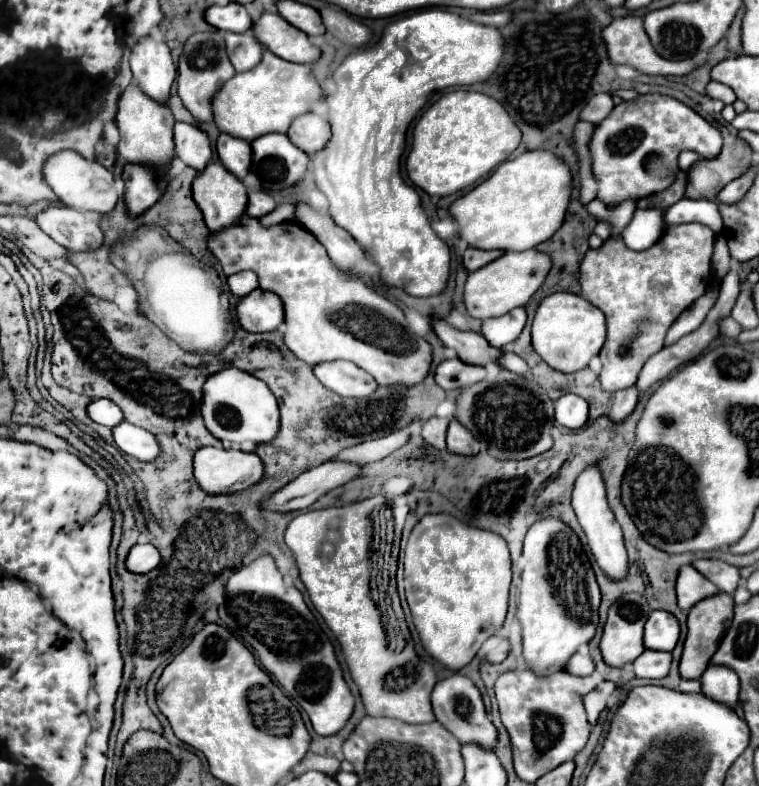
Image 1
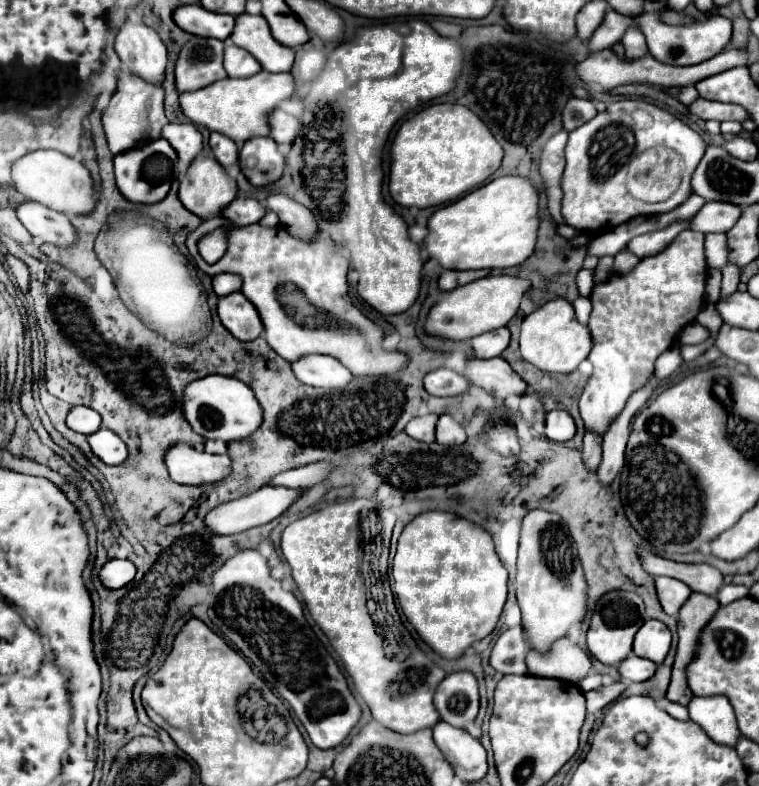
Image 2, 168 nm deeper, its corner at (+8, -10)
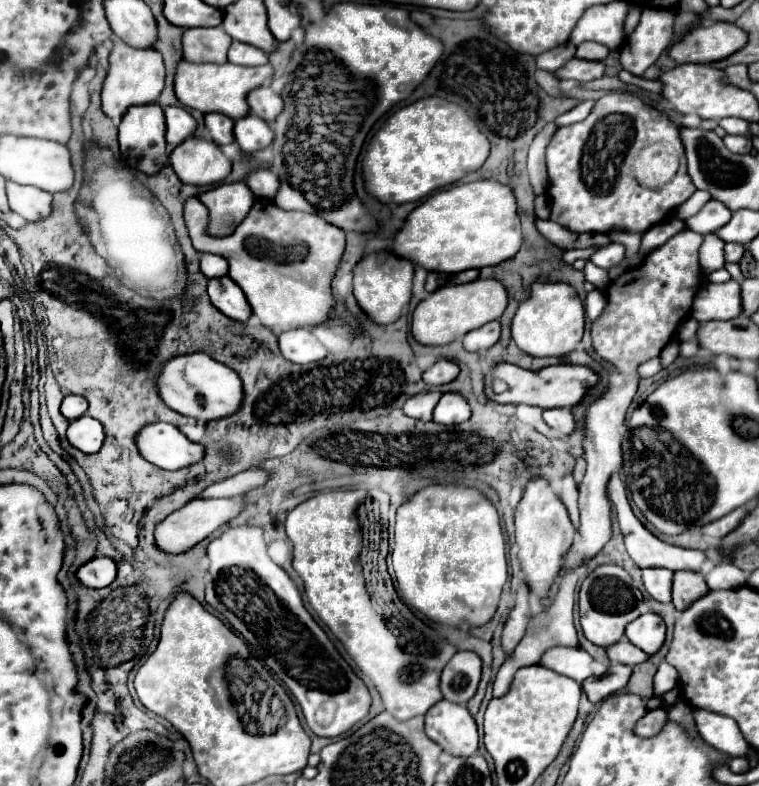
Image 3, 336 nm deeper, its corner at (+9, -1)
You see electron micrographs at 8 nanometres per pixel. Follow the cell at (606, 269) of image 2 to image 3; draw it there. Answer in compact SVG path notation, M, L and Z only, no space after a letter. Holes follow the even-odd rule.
M589 260L585 264L583 272L585 272L585 280L589 280L591 284L595 284L597 288L605 288L609 284L609 272L605 268L599 268L599 266L591 264Z

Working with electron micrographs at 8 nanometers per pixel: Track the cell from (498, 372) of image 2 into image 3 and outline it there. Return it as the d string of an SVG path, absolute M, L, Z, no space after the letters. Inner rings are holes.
M497 364L491 372L491 376L497 376L507 382L509 392L513 392L513 398L509 402L513 404L531 404L531 406L541 406L541 408L569 408L577 404L585 392L597 382L597 374L585 366L571 366L571 364L561 364L561 366L549 366L539 372L529 372L523 370L515 364Z

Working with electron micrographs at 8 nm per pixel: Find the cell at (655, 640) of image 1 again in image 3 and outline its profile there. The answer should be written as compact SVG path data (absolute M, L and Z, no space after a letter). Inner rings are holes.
M643 614L637 620L633 620L627 630L625 636L637 646L641 648L645 654L655 654L663 642L665 642L665 622L659 614Z

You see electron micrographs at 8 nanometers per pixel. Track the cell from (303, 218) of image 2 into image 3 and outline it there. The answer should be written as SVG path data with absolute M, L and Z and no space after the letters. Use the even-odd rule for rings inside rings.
M257 170L247 178L247 186L251 188L251 192L257 198L267 198L267 200L275 198L275 192L279 192L279 184L281 184L279 178L271 170Z

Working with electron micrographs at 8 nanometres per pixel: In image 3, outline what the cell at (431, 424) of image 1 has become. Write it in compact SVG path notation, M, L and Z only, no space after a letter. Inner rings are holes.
M425 392L425 394L417 394L413 398L409 398L403 406L403 412L415 420L423 420L429 422L433 418L433 408L437 406L441 398L441 392Z

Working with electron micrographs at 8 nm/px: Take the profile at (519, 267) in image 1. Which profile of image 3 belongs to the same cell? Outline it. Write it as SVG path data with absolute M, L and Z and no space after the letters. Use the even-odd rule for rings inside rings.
M477 278L467 284L447 284L435 292L429 294L423 302L417 304L413 310L413 322L411 322L411 332L415 340L427 346L441 346L449 344L455 338L465 336L467 332L499 320L503 310L507 308L507 290L501 280L495 278Z

